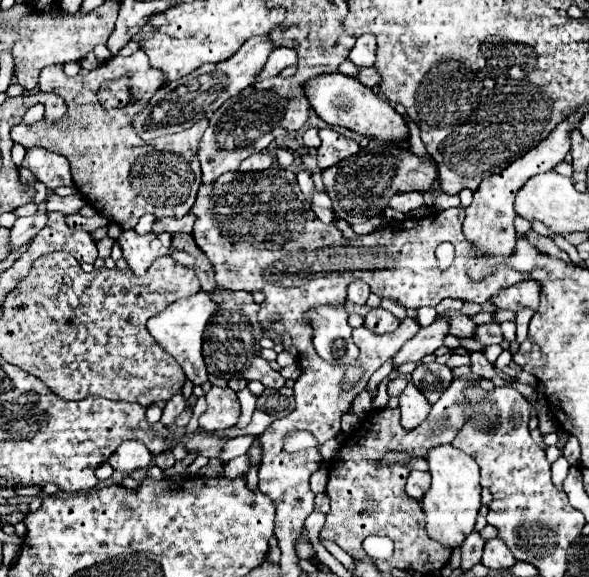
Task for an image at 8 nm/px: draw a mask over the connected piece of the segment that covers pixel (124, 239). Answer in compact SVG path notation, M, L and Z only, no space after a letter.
M131 229L131 231L123 231L123 235L117 243L123 249L123 257L129 263L129 269L135 275L145 275L157 257L163 257L169 253L171 235L169 233L137 235Z

